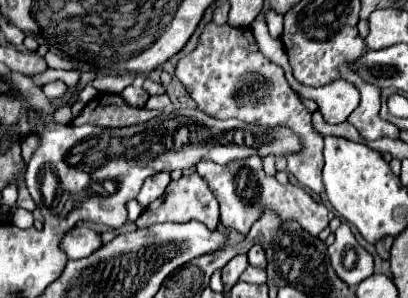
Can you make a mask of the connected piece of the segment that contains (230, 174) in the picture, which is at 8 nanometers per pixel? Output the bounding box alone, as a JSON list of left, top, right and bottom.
[196,156,328,236]

